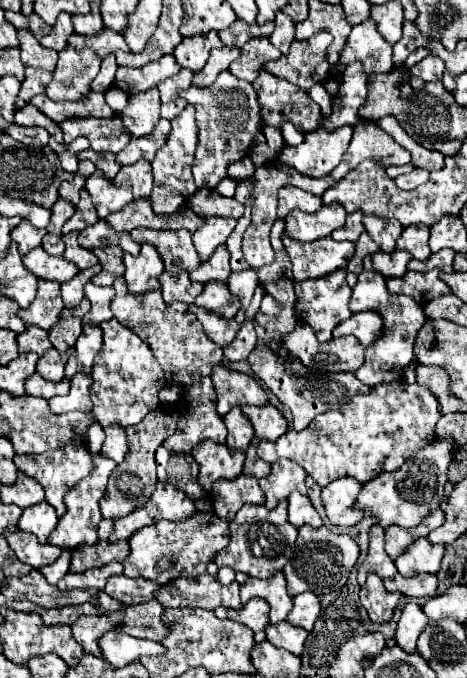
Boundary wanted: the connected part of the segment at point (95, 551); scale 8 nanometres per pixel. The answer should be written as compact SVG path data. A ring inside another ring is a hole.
M107 519L101 521L99 525L99 541L97 545L79 545L73 549L73 559L71 559L71 571L81 573L93 567L107 565L111 561L125 561L129 555L129 543L127 541L109 541L109 535L113 531L113 523Z

